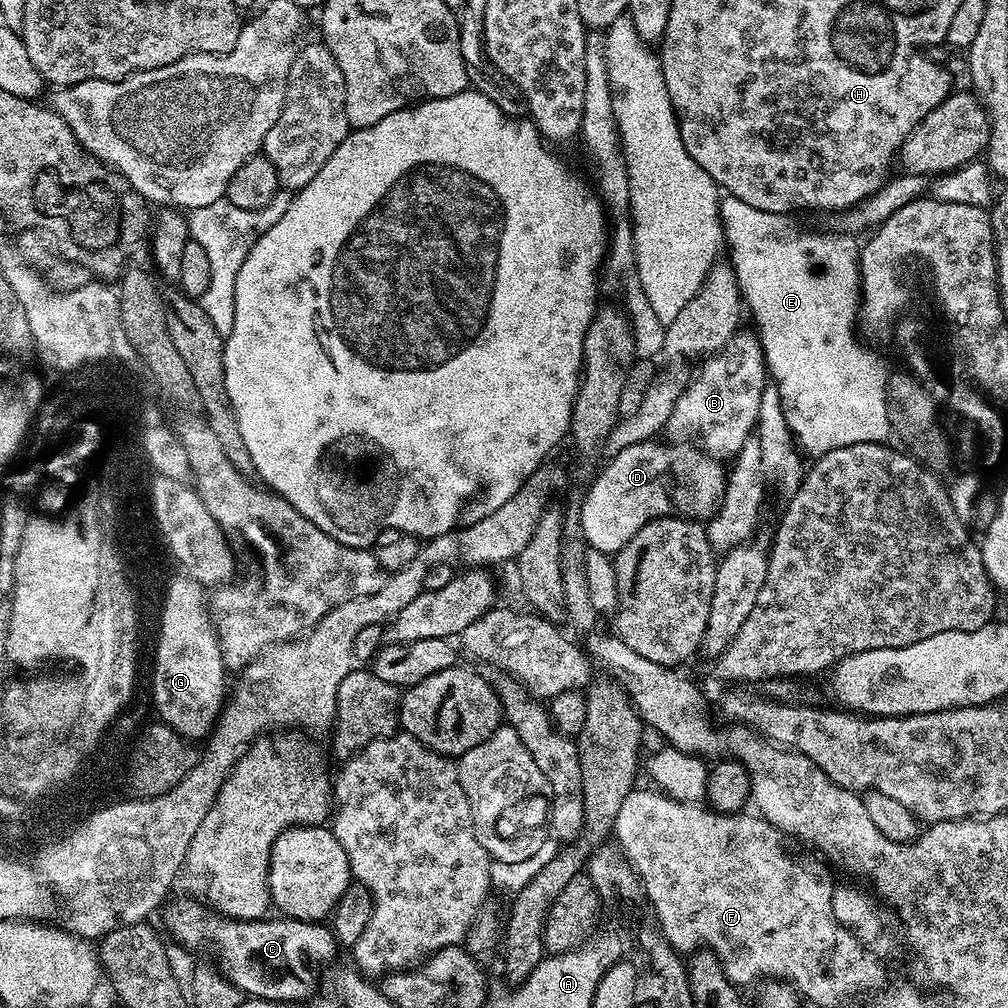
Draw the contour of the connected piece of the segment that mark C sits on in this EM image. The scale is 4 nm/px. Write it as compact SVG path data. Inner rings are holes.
M192 900L169 903L163 909L169 934L188 948L205 948L212 952L211 959L218 962L225 978L245 997L287 1002L304 1000L309 995L309 999L317 991L322 973L331 965L328 963L338 951L331 927L323 923L287 918L234 920Z

